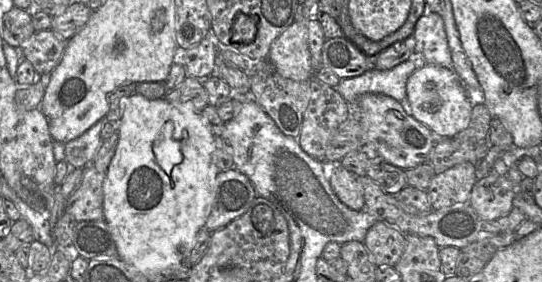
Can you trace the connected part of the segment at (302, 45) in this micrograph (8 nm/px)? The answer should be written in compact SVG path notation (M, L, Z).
M308 21L294 22L271 44L268 59L284 78L310 81L315 76L308 47Z

